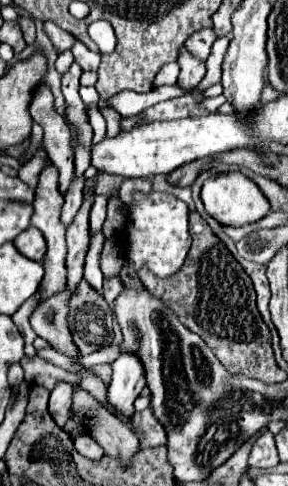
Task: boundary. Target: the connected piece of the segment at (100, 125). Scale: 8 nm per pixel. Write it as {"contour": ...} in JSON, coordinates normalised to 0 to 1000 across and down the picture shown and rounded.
{"contour":[[[333,214],[302,218],[309,249],[323,265],[319,296],[351,292],[368,280],[368,249],[351,237]]]}

